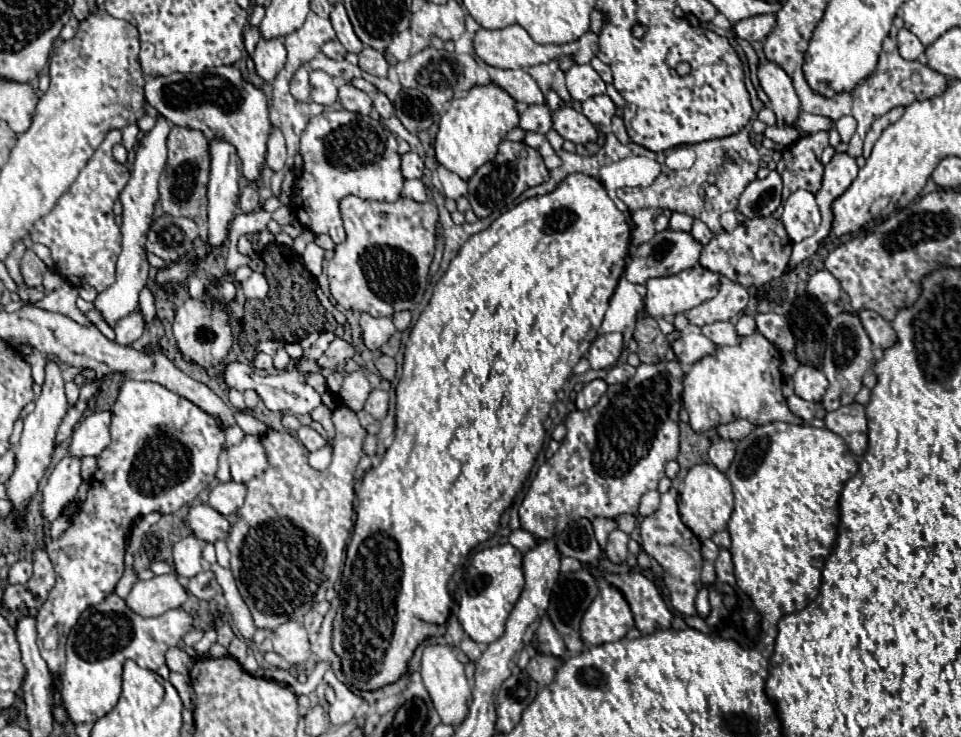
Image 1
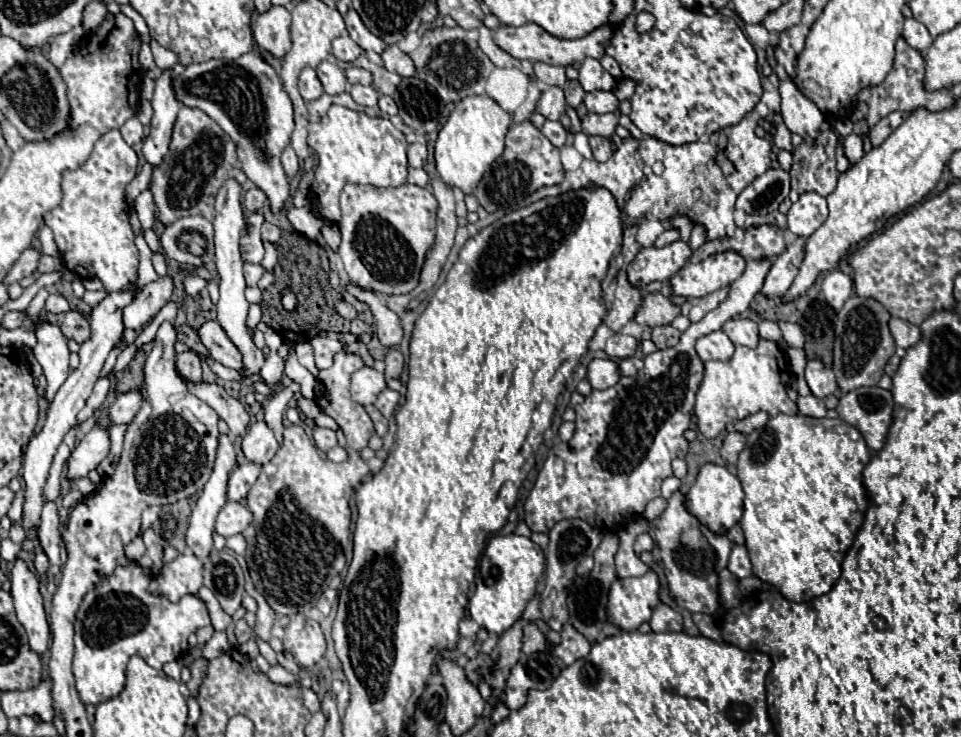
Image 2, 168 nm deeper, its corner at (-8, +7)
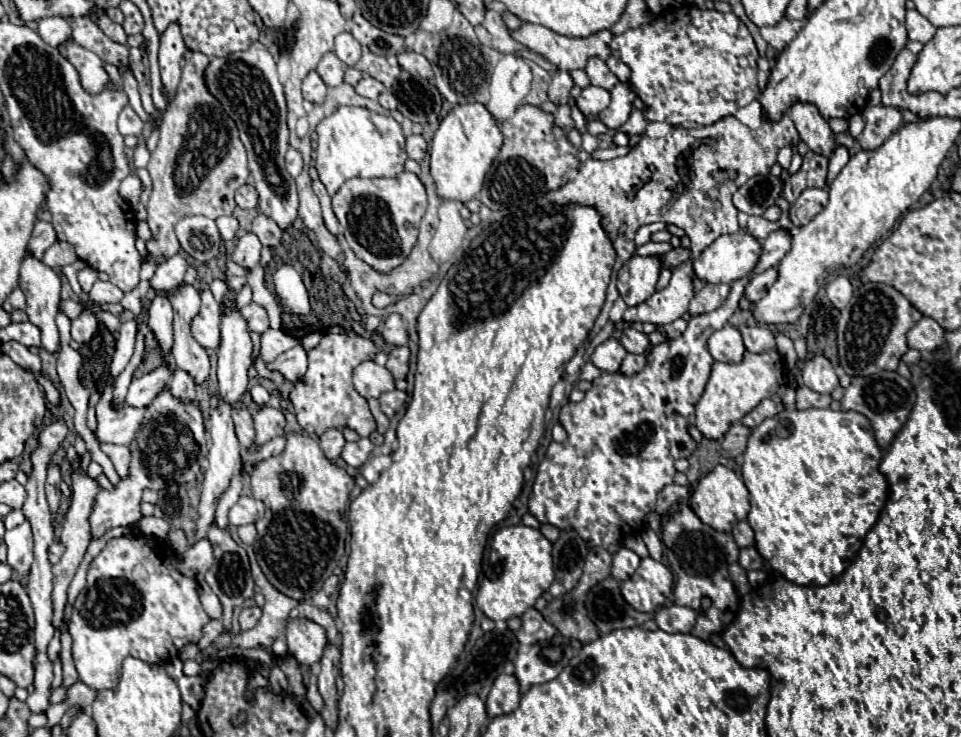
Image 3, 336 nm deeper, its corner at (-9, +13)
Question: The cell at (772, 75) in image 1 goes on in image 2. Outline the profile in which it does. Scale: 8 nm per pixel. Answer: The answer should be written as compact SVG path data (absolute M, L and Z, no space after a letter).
M792 80L780 82L782 96L782 118L790 132L800 134L806 144L814 144L820 134L820 124L824 122L818 106L808 100Z

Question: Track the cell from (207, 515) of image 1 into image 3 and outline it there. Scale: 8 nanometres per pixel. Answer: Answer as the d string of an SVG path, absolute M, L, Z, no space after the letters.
M241 496L229 510L229 524L233 526L253 524L261 516L263 516L263 504L251 496Z

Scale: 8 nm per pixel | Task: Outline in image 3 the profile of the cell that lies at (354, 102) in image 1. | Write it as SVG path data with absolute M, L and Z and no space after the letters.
M367 74L355 84L355 92L357 92L359 96L371 98L371 100L377 100L383 90L385 90L385 86L383 86L379 80L375 80L375 78L367 76Z

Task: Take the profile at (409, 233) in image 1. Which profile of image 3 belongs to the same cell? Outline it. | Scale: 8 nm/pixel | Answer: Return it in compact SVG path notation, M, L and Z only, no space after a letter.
M401 172L395 178L351 178L333 196L333 212L349 248L379 274L389 274L399 268L411 254L425 210L425 186L411 172Z

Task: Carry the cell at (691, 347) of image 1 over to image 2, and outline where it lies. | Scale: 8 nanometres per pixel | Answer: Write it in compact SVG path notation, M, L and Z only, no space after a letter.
M718 330L698 340L696 352L704 362L706 360L730 360L730 356L734 354L734 344L722 330Z

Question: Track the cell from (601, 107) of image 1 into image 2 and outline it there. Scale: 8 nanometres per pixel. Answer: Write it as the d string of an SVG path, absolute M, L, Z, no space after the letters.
M588 92L584 98L584 104L588 108L588 112L594 114L606 114L606 112L616 112L618 110L618 98L612 92Z

